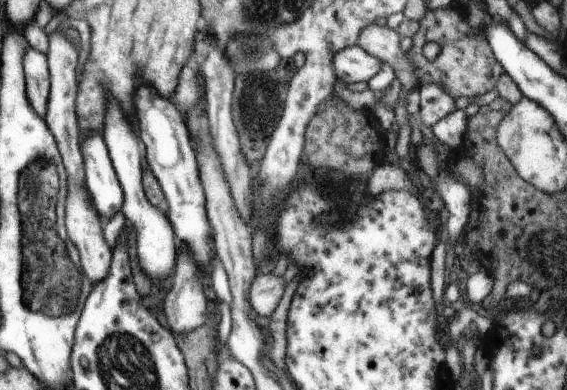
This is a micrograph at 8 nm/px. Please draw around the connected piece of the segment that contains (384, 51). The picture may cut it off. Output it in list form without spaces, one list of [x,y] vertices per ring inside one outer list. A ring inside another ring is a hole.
[[[372,24],[362,29],[357,45],[379,61],[388,63],[395,78],[402,84],[402,90],[408,92],[419,84],[414,73],[416,67],[410,63],[408,53],[401,49],[400,40],[400,35],[395,30]]]

